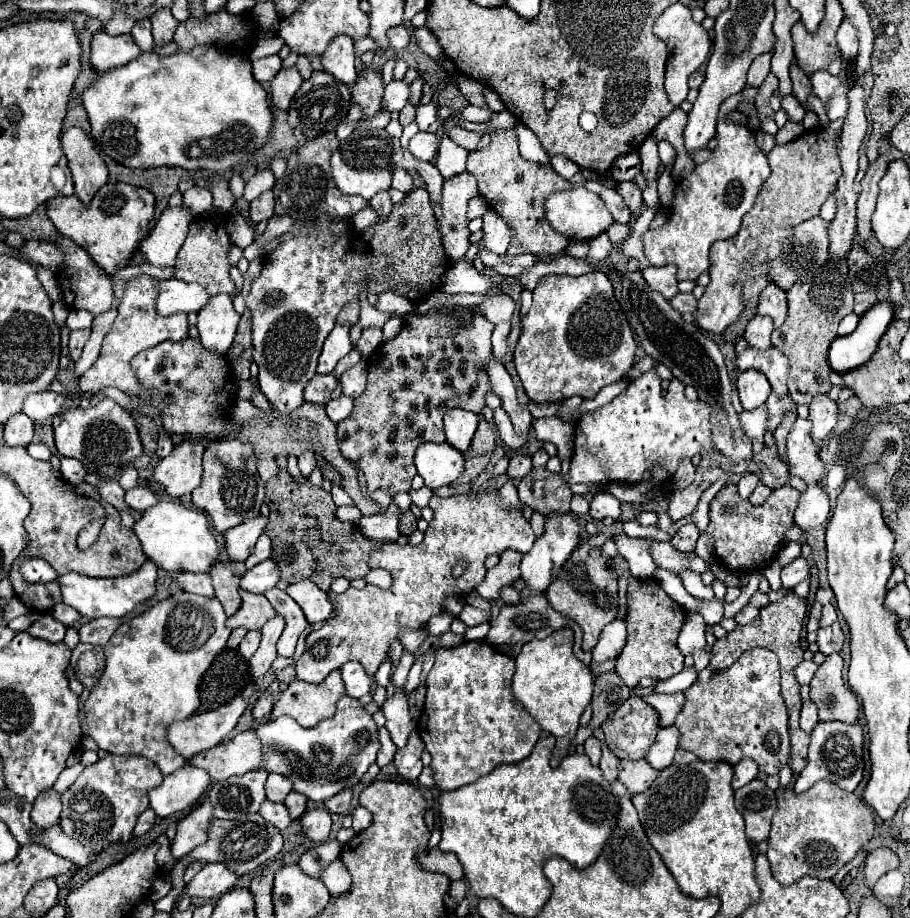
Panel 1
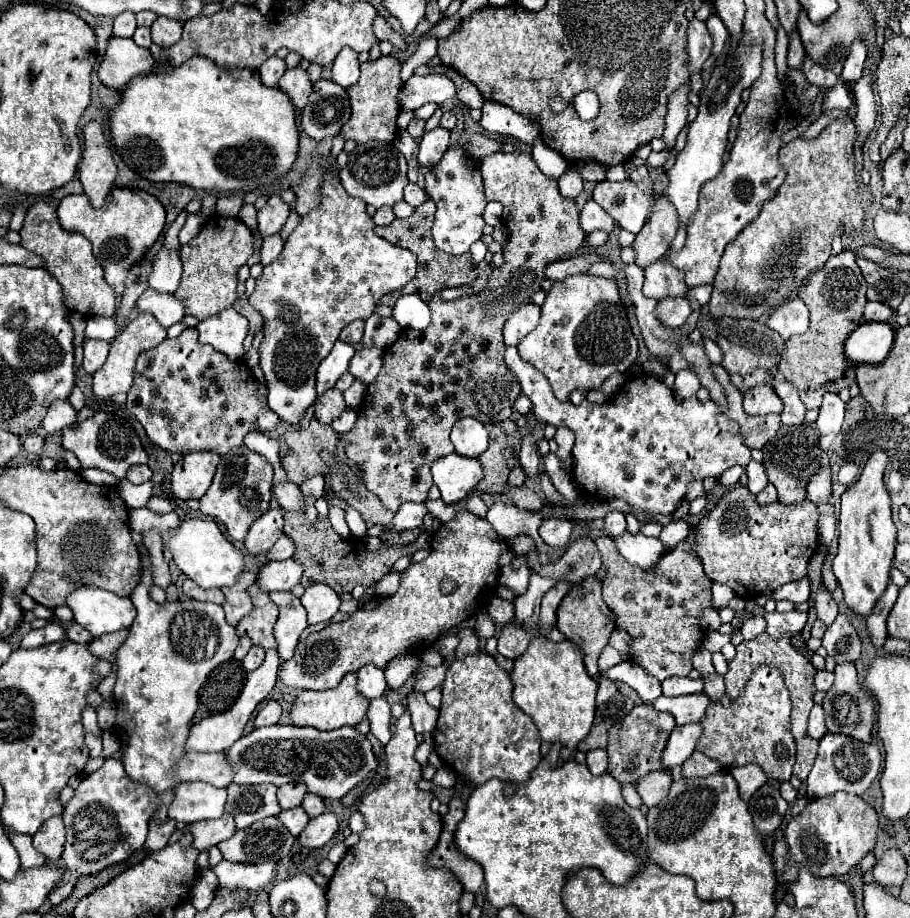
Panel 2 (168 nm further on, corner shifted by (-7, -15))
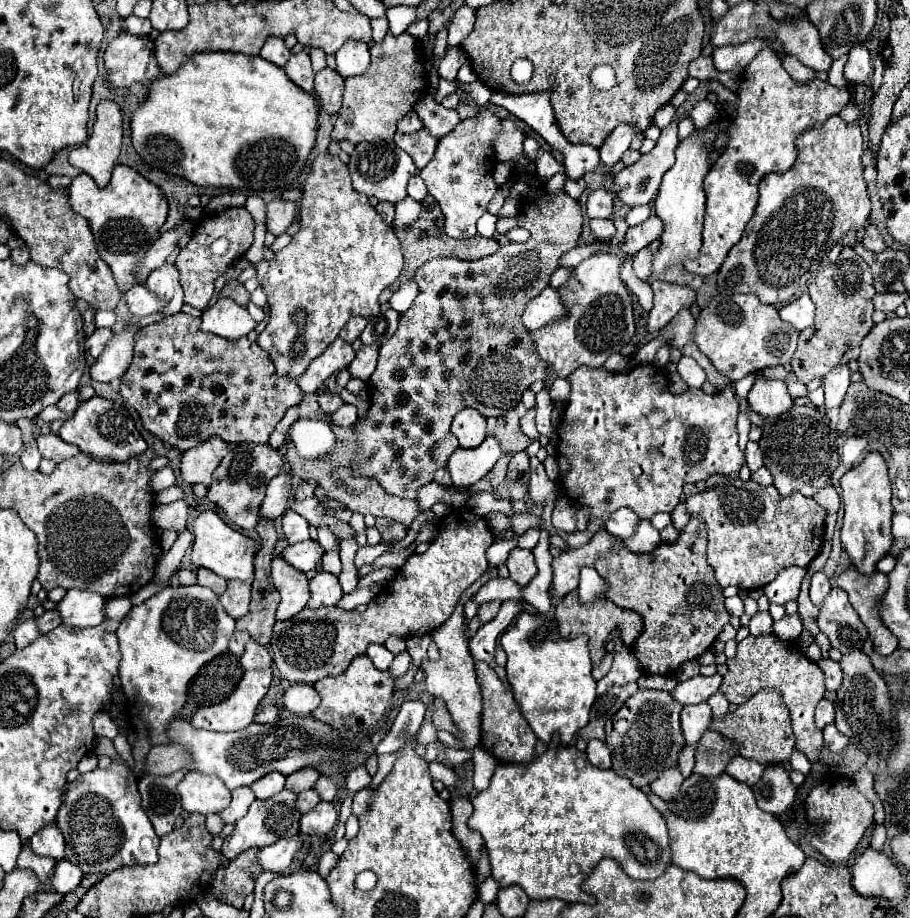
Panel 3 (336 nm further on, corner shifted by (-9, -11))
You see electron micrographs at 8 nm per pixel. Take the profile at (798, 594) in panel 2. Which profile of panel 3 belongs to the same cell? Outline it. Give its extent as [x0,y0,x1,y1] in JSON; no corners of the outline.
[764,565,806,605]

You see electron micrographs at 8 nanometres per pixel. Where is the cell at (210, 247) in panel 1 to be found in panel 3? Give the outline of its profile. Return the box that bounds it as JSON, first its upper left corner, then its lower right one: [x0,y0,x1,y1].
[176,207,254,311]

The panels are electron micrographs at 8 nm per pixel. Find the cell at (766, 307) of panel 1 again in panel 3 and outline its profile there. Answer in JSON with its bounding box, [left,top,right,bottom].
[780,295,814,331]

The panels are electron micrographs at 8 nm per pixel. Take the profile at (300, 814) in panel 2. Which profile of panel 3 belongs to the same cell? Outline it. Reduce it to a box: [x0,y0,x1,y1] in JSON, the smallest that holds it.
[296,789,320,815]

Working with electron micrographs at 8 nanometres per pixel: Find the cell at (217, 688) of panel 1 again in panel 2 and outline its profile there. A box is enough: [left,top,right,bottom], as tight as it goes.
[194,659,246,721]

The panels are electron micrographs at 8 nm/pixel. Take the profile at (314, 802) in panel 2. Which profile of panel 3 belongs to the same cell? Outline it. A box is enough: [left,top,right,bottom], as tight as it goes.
[314,777,336,801]

